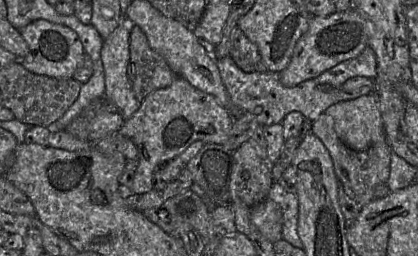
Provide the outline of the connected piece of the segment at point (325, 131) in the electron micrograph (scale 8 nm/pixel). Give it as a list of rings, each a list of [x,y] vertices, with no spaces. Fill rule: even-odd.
[[[325,112],[312,122],[311,132],[322,141],[332,158],[338,185],[338,201],[347,229],[356,220],[362,208],[375,198],[374,188],[379,184],[387,184],[392,149],[386,138],[378,140],[363,151],[350,149],[340,141],[332,118]]]

